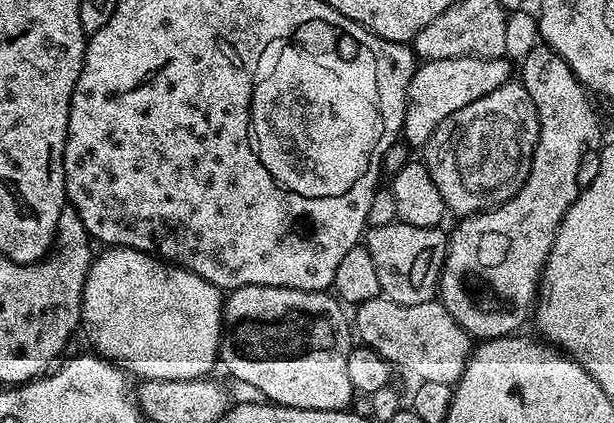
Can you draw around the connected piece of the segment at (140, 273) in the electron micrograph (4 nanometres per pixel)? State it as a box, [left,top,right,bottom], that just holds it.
[81,246,224,381]

